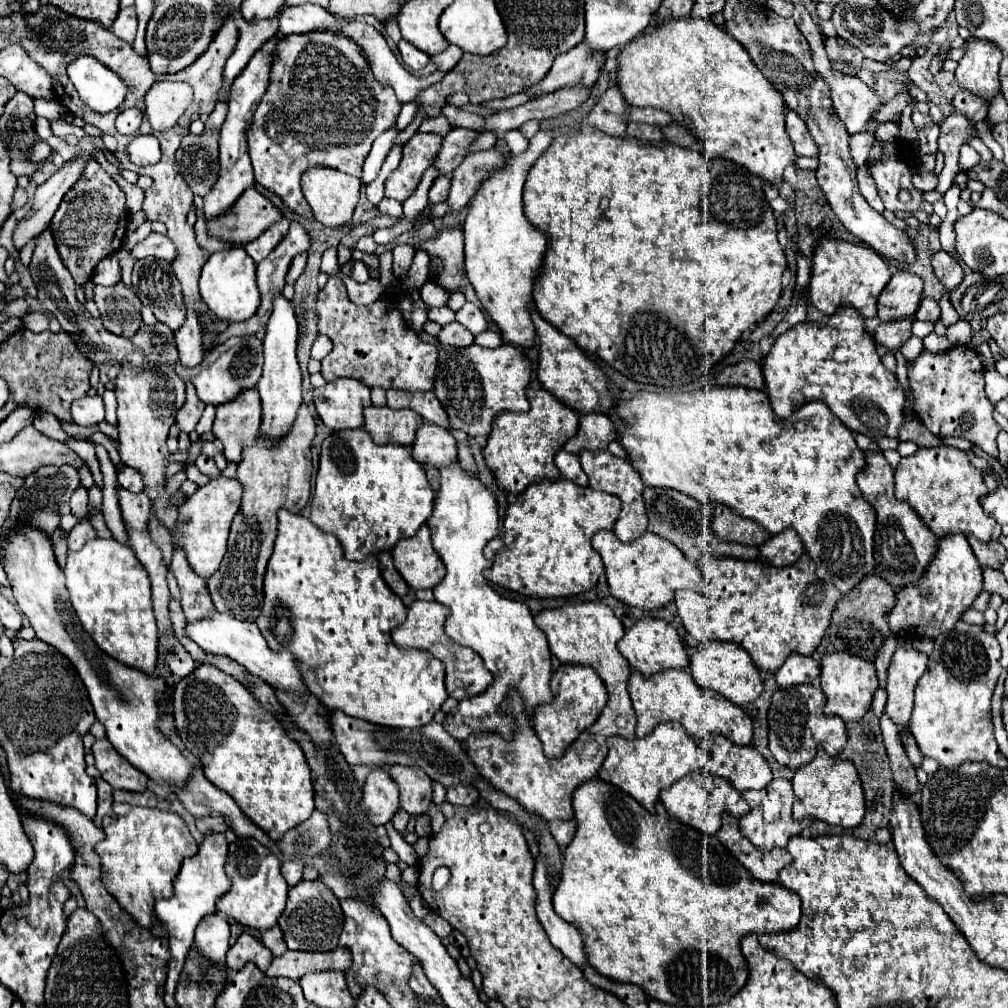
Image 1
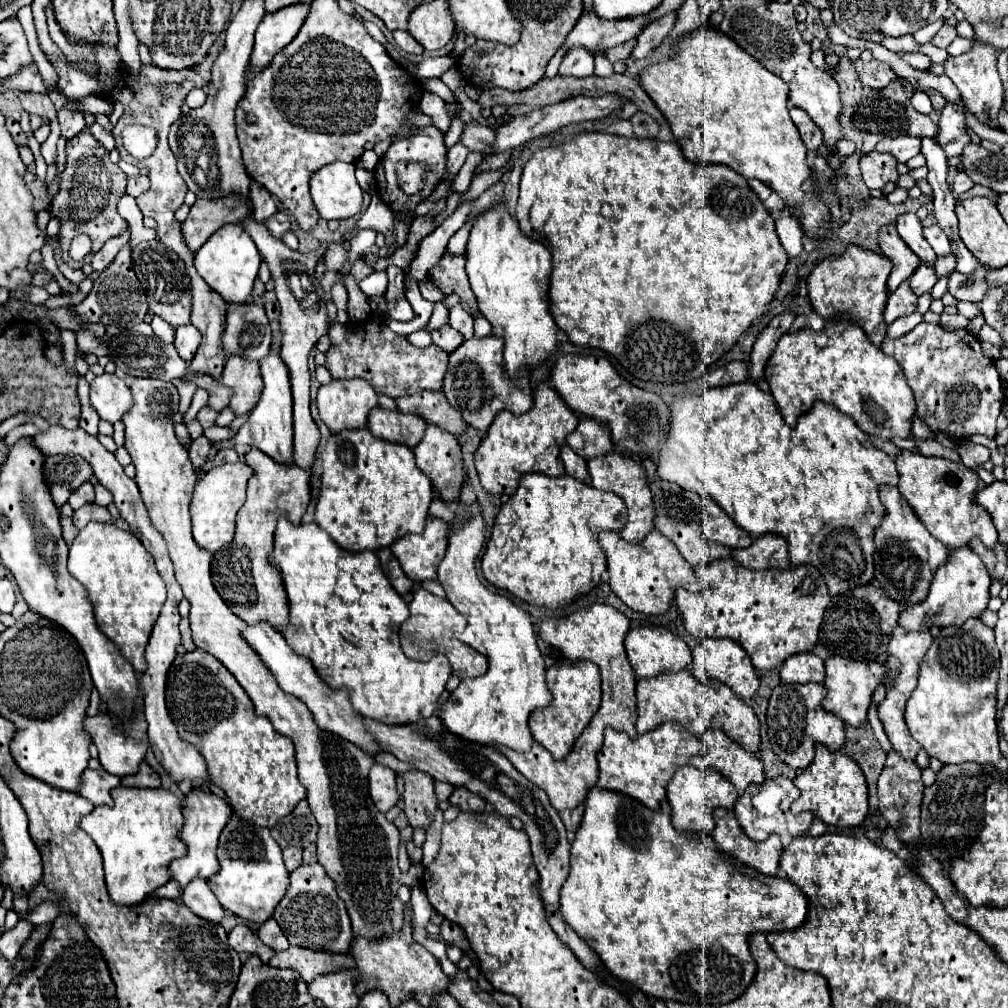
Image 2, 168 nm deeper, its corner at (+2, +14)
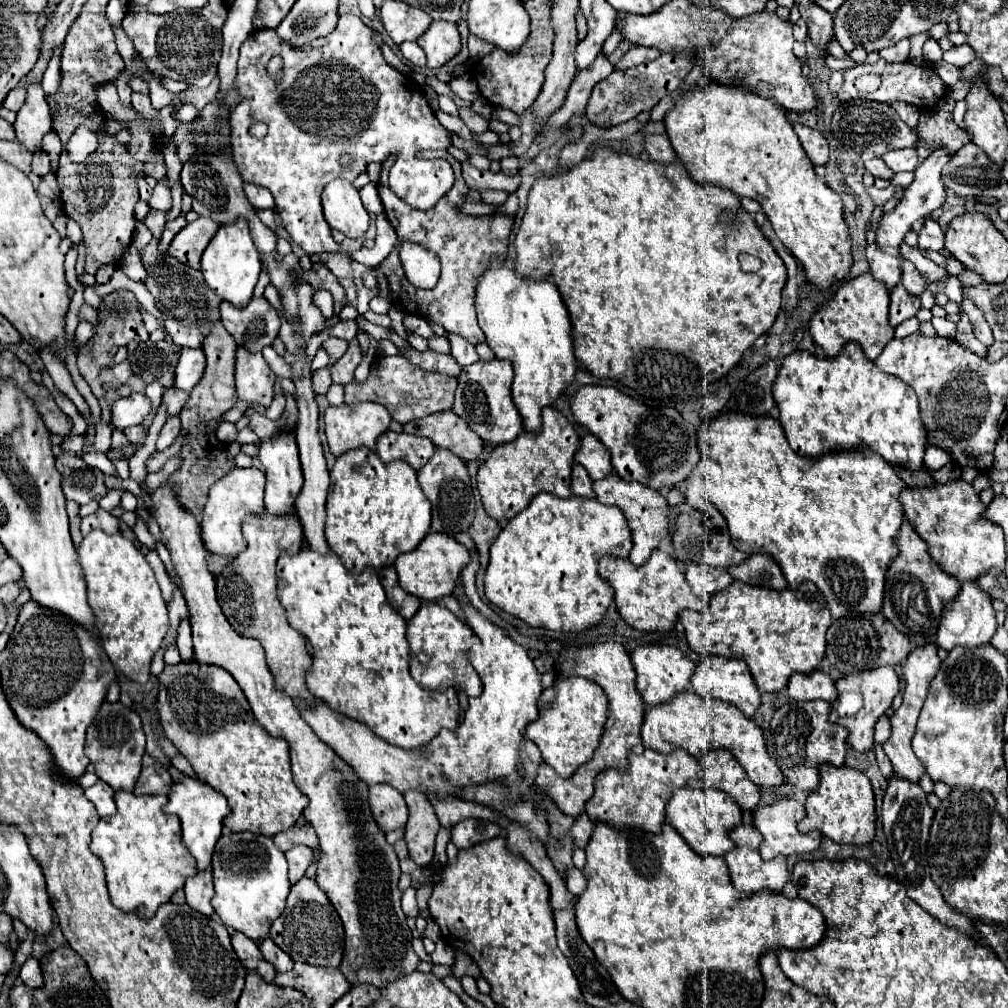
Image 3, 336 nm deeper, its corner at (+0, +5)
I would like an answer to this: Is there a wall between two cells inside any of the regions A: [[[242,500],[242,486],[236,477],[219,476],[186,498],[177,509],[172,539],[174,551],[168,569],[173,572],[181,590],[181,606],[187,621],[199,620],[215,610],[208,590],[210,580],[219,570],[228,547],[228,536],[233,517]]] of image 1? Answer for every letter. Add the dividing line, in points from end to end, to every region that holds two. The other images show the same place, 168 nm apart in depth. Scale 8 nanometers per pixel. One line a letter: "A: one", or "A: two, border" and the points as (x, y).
A: two, border (175, 546), (184, 553), (188, 565), (206, 581)

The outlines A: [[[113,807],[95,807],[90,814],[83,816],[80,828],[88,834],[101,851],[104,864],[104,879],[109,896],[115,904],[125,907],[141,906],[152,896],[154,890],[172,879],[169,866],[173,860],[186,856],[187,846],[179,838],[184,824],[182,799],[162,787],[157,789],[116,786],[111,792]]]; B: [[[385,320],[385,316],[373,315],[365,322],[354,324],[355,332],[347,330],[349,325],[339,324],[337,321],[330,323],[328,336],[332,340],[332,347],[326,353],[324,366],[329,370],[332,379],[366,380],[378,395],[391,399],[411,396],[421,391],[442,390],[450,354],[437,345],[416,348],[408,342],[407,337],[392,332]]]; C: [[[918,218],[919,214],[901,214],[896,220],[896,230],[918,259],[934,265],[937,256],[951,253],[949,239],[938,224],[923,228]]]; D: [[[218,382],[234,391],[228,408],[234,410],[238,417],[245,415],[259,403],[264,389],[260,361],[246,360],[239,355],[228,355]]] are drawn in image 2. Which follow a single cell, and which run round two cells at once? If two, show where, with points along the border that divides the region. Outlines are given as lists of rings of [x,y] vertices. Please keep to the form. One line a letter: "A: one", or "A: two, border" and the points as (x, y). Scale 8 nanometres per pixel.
A: one
B: one
C: two, border (923, 228), (922, 236), (937, 255)
D: one

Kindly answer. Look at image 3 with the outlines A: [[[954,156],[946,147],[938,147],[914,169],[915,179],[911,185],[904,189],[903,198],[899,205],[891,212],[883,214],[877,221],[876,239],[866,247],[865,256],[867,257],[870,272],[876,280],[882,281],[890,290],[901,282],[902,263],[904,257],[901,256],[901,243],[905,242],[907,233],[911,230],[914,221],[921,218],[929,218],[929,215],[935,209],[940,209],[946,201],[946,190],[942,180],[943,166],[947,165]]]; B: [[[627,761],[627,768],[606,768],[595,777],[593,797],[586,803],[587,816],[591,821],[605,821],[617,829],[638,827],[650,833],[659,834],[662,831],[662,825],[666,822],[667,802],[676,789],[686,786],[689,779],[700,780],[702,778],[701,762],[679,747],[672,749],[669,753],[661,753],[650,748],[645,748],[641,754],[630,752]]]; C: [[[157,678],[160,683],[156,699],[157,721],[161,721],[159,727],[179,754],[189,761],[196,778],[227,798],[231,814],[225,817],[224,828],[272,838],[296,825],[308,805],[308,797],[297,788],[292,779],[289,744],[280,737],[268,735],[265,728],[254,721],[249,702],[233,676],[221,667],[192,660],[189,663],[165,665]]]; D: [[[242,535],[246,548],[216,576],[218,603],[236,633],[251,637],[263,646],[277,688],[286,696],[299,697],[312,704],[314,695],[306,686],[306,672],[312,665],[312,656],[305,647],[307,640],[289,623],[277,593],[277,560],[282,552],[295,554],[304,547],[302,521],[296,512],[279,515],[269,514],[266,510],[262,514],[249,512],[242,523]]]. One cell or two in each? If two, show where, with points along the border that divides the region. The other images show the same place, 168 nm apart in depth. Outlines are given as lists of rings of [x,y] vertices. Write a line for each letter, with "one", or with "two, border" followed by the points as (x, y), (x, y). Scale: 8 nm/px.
A: one
B: one
C: one
D: one

